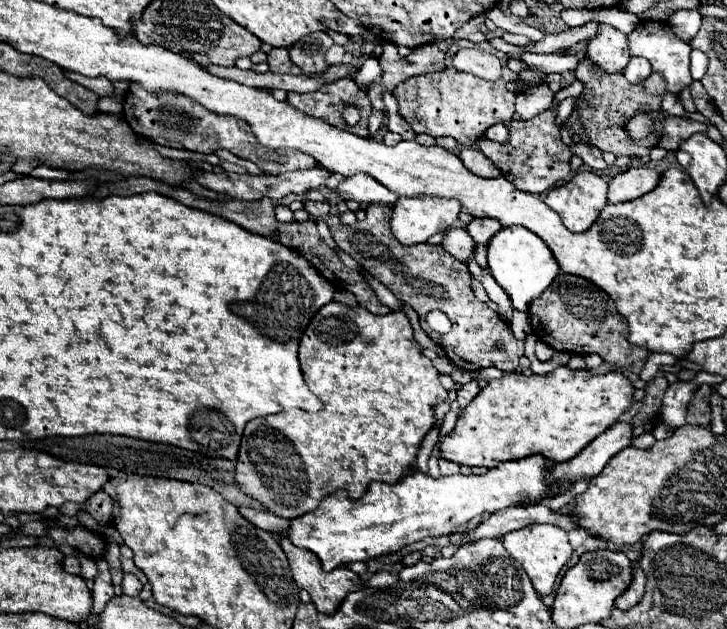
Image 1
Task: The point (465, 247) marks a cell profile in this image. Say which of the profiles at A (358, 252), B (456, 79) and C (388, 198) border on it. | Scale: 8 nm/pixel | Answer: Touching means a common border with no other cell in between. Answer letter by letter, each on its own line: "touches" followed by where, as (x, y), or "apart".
A: touches (452, 255)
B: apart
C: apart

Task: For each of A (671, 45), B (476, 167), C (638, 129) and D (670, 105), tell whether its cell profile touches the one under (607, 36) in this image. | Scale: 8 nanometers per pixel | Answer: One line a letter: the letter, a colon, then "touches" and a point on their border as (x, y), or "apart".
A: touches (628, 45)
B: apart
C: apart
D: apart

